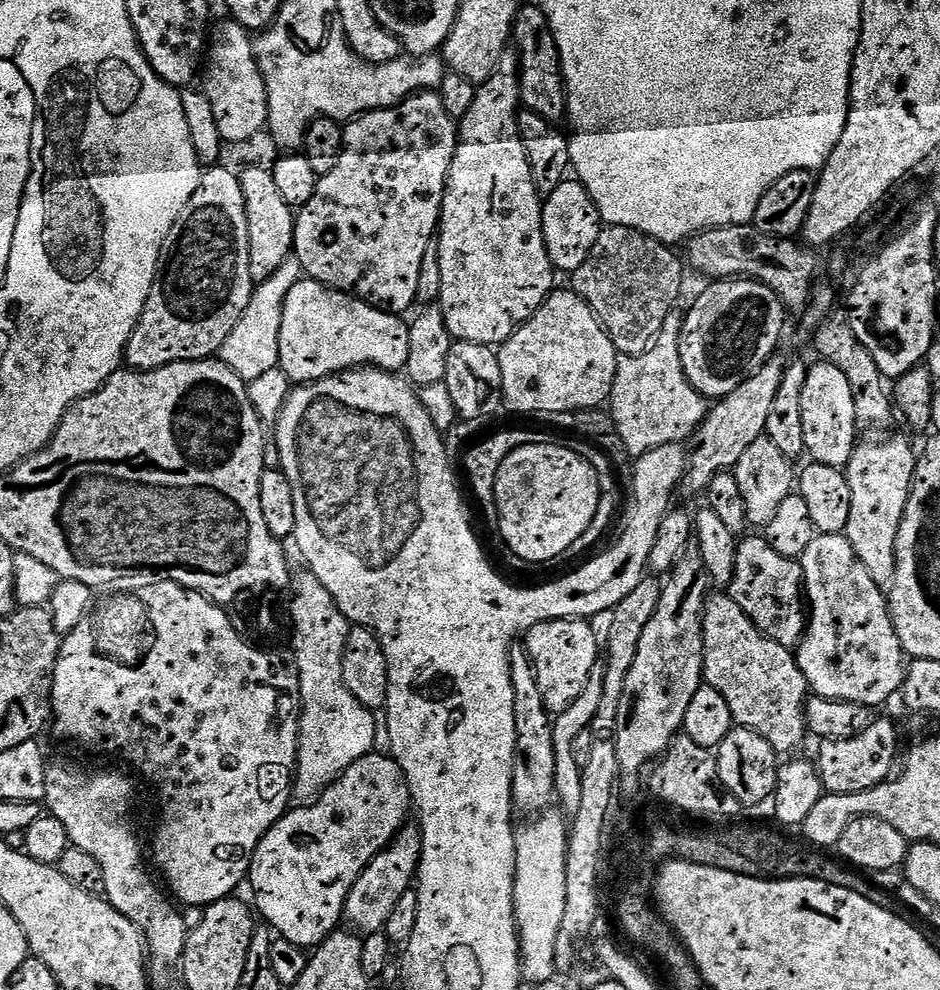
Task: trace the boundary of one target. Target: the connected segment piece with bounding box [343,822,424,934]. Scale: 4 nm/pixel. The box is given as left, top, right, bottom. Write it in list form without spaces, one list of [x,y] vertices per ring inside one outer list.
[[[409,822],[400,829],[400,833],[390,841],[388,847],[364,867],[344,903],[343,919],[349,920],[353,924],[349,925],[357,933],[369,934],[387,929],[390,914],[394,914],[394,906],[398,906],[402,894],[409,892],[417,879],[423,852],[420,829],[415,823]]]

